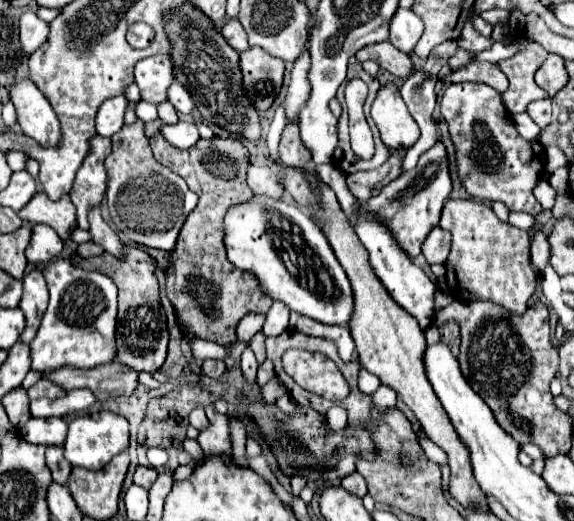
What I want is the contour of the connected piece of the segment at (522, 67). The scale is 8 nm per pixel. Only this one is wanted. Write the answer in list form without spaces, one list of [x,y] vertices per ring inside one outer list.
[[[528,43],[522,53],[498,63],[510,81],[508,91],[502,93],[504,107],[510,113],[524,113],[530,101],[548,97],[534,81],[534,73],[544,63],[544,57],[548,57],[548,53],[538,43]]]

